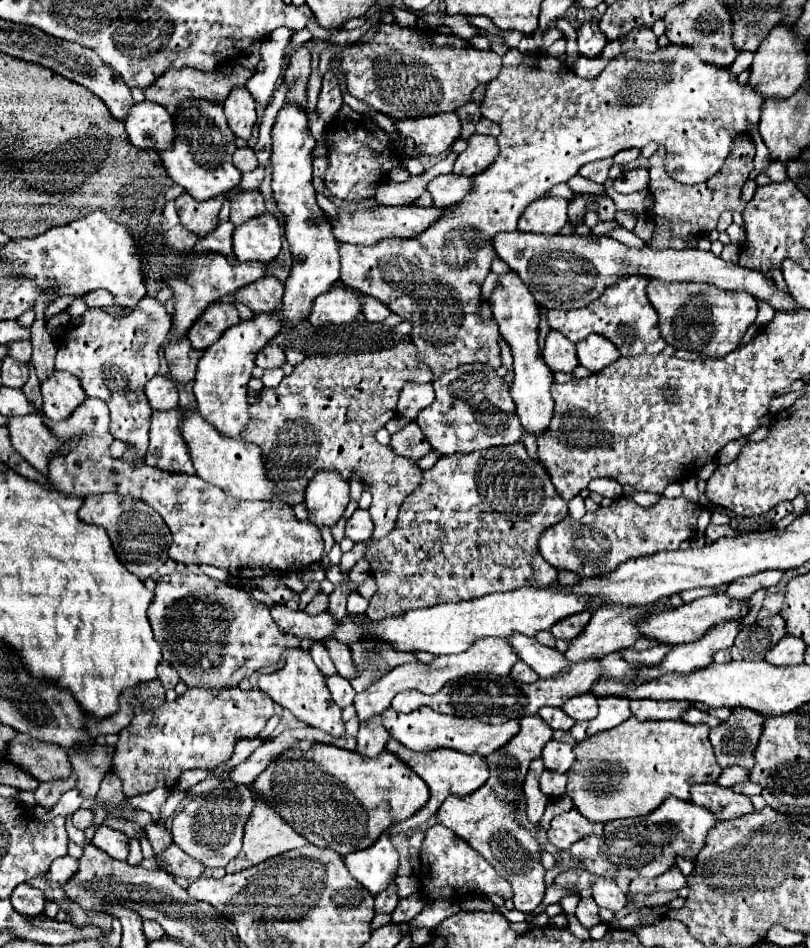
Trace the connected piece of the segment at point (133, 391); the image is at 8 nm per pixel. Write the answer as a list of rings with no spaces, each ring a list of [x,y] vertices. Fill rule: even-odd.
[[[143,297],[137,307],[121,319],[113,319],[101,309],[87,309],[77,327],[67,327],[63,331],[63,339],[61,335],[55,337],[55,369],[75,375],[87,397],[97,397],[107,403],[111,415],[111,435],[125,441],[137,457],[143,457],[147,451],[153,413],[151,407],[147,407],[143,387],[159,371],[159,347],[167,343],[169,329],[171,315],[165,311],[163,303]]]

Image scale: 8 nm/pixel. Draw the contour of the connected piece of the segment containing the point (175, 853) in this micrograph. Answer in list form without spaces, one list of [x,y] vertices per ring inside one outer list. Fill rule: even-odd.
[[[169,845],[159,857],[155,857],[157,867],[171,873],[173,877],[185,877],[185,879],[195,879],[199,877],[205,867],[201,863],[195,863],[195,859],[191,859],[185,851],[181,851],[179,847]]]

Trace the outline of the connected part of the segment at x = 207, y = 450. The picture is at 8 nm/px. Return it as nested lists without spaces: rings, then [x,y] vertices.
[[[183,407],[183,419],[179,423],[179,429],[189,447],[193,467],[203,481],[221,487],[227,495],[231,495],[235,499],[249,499],[249,501],[265,499],[267,501],[267,499],[277,499],[283,495],[283,493],[279,493],[275,483],[265,477],[263,461],[261,461],[257,445],[253,445],[245,439],[233,439],[233,437],[221,435],[219,431],[215,431],[213,425],[209,425],[201,417],[197,407]]]

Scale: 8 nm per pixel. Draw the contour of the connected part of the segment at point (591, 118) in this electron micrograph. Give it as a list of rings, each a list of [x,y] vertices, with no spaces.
[[[667,45],[667,47],[659,47],[659,51],[655,55],[641,53],[639,49],[631,49],[625,55],[621,55],[619,59],[613,59],[607,65],[607,69],[603,71],[603,75],[599,75],[595,79],[579,79],[573,71],[565,69],[565,63],[561,59],[555,59],[555,57],[549,57],[549,55],[543,55],[543,53],[527,55],[527,53],[521,53],[517,49],[509,49],[509,53],[503,55],[503,67],[501,67],[499,75],[487,83],[485,99],[481,103],[483,117],[501,127],[501,133],[497,137],[501,153],[495,159],[495,163],[489,167],[489,171],[483,171],[483,173],[475,175],[473,177],[473,181],[475,181],[473,193],[463,203],[451,205],[451,211],[447,211],[447,215],[443,215],[443,219],[439,219],[439,223],[435,223],[435,227],[429,227],[427,231],[423,231],[423,235],[419,235],[419,239],[385,239],[383,243],[377,243],[375,247],[355,247],[351,243],[341,243],[339,245],[339,251],[341,251],[341,281],[345,285],[353,287],[353,289],[359,289],[361,293],[365,293],[369,297],[379,299],[381,303],[389,305],[391,313],[397,313],[403,321],[409,321],[413,325],[409,337],[417,347],[417,359],[423,361],[433,371],[431,381],[437,381],[439,375],[443,375],[445,371],[457,369],[459,365],[465,365],[465,363],[483,363],[483,365],[489,365],[493,369],[499,369],[501,367],[501,349],[499,349],[501,335],[499,335],[499,327],[497,327],[495,319],[483,319],[479,315],[479,309],[481,309],[481,285],[483,285],[485,277],[489,275],[491,261],[497,257],[495,249],[491,247],[491,239],[501,231],[515,231],[517,229],[517,219],[519,219],[519,215],[525,211],[525,207],[529,203],[533,203],[535,199],[547,195],[553,185],[565,183],[567,179],[577,175],[577,171],[585,163],[613,157],[615,153],[625,151],[625,149],[643,149],[645,145],[649,145],[653,141],[659,145],[659,149],[663,149],[667,153],[663,163],[665,163],[665,171],[667,171],[667,175],[671,175],[671,179],[675,179],[679,183],[703,183],[703,181],[711,179],[721,169],[723,161],[727,159],[727,155],[733,149],[735,139],[751,135],[751,127],[759,125],[761,105],[763,105],[763,99],[759,99],[759,95],[755,95],[755,91],[751,91],[751,87],[739,85],[729,69],[719,71],[717,67],[711,67],[707,63],[699,63],[699,57],[689,47]]]

